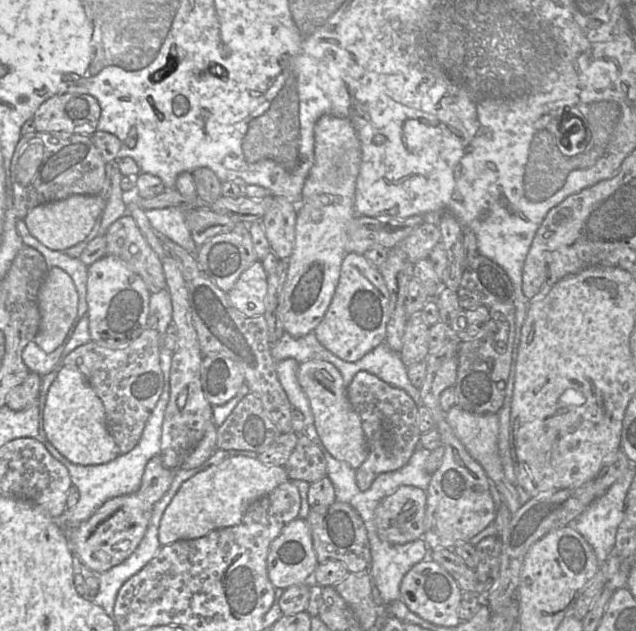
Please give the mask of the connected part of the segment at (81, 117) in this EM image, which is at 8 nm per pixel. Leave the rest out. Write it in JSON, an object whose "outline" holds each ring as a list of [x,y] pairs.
{"outline":[[[63,93],[44,101],[32,120],[38,132],[92,136],[98,131],[101,109],[88,94]]]}

